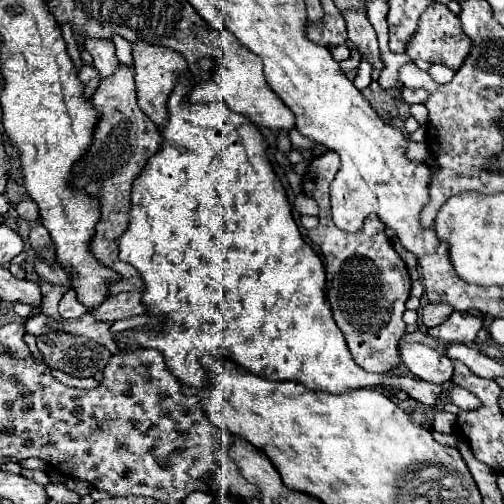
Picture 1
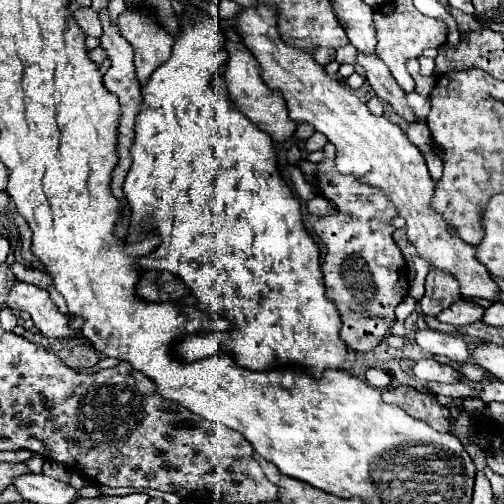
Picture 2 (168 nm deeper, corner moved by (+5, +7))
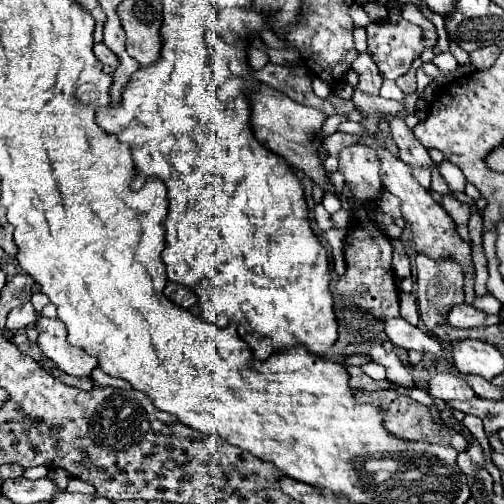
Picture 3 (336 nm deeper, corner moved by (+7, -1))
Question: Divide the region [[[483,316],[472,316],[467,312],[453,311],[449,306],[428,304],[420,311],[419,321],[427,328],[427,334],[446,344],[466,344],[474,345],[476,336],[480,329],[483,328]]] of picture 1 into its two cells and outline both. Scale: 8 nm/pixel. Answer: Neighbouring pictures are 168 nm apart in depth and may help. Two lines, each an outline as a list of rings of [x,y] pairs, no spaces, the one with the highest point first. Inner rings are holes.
[[[428,304],[422,311],[420,311],[419,321],[422,322],[428,329],[436,327],[444,323],[449,315],[451,315],[453,309],[445,305]]]
[[[453,311],[441,325],[428,329],[427,334],[446,344],[474,345],[476,336],[483,328],[483,316],[472,316],[467,312]]]

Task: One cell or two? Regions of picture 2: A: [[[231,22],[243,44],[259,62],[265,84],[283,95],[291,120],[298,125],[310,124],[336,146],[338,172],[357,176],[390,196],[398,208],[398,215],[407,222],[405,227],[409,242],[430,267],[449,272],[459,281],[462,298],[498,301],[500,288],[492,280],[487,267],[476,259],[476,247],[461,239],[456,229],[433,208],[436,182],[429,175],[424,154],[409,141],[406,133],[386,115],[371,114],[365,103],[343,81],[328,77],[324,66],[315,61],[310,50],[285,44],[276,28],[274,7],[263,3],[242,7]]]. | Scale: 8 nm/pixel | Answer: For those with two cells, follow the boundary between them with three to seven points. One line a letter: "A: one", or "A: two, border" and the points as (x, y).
A: one

